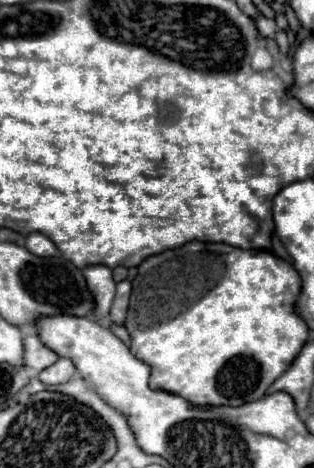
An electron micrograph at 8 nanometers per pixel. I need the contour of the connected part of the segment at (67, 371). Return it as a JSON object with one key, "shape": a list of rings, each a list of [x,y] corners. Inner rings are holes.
{"shape":[[[60,358],[56,364],[44,368],[38,378],[40,378],[40,382],[44,382],[44,384],[48,384],[48,386],[64,384],[64,382],[70,380],[70,376],[74,374],[74,370],[76,370],[76,368],[74,368],[74,364],[72,364],[70,360]]]}

